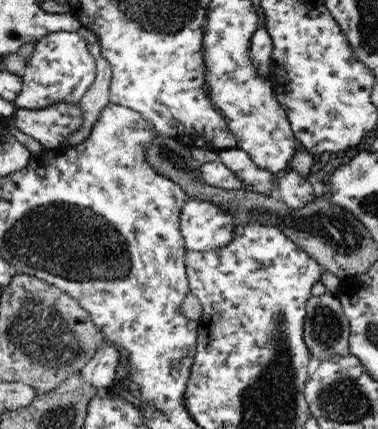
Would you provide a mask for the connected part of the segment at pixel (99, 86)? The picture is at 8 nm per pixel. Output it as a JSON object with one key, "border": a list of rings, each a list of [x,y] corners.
{"border":[[[84,25],[76,32],[83,36],[87,42],[87,49],[96,64],[96,77],[94,83],[79,100],[78,104],[83,111],[84,125],[78,132],[74,132],[68,137],[67,145],[69,146],[80,144],[86,137],[89,137],[91,128],[97,123],[101,111],[110,102],[109,89],[111,79],[113,79],[113,70],[109,66],[109,62],[101,55],[100,39],[97,35],[93,31],[89,31]]]}

